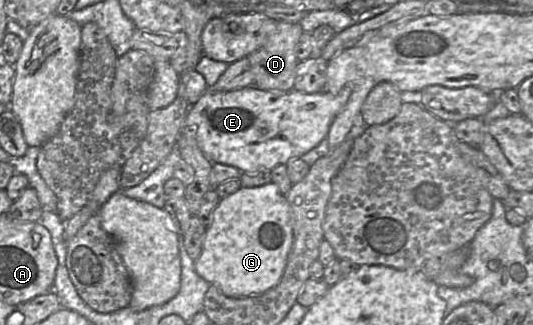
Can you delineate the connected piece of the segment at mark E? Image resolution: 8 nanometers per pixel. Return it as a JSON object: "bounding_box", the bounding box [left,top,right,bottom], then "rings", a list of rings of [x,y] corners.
{"bounding_box":[185,86,350,173],"rings":[[[249,86],[228,92],[209,88],[190,107],[185,125],[194,129],[200,149],[211,162],[234,166],[242,173],[271,171],[278,165],[286,165],[292,159],[301,158],[325,139],[331,123],[347,103],[350,94],[349,87],[344,87],[337,95],[325,91],[307,94],[294,88],[289,91],[265,91]]]}

